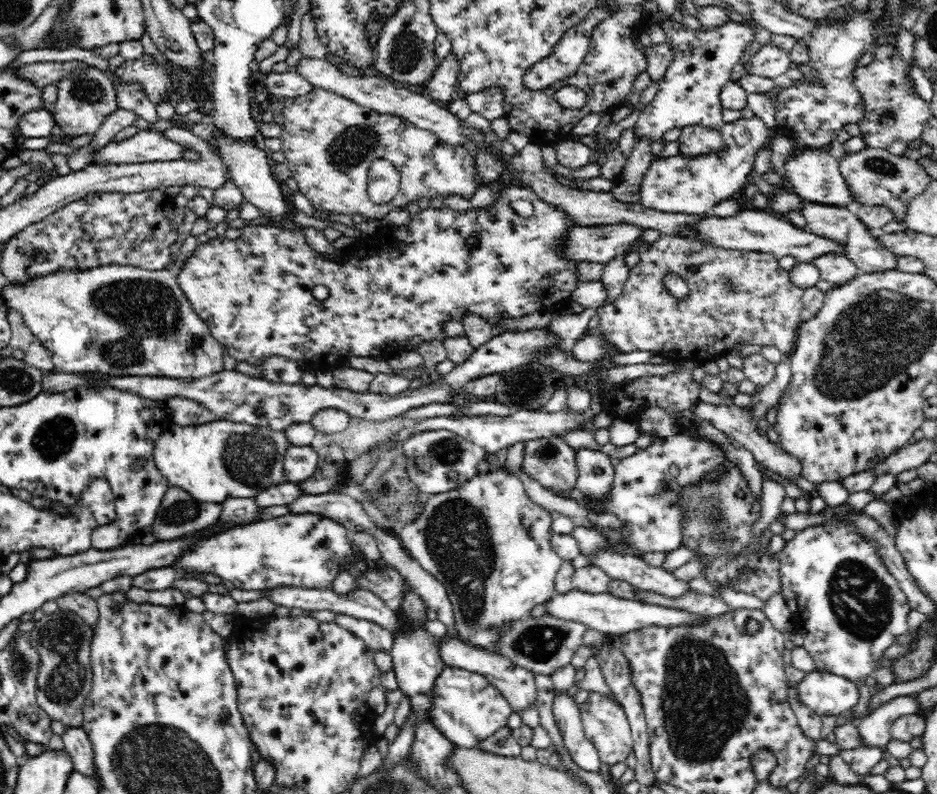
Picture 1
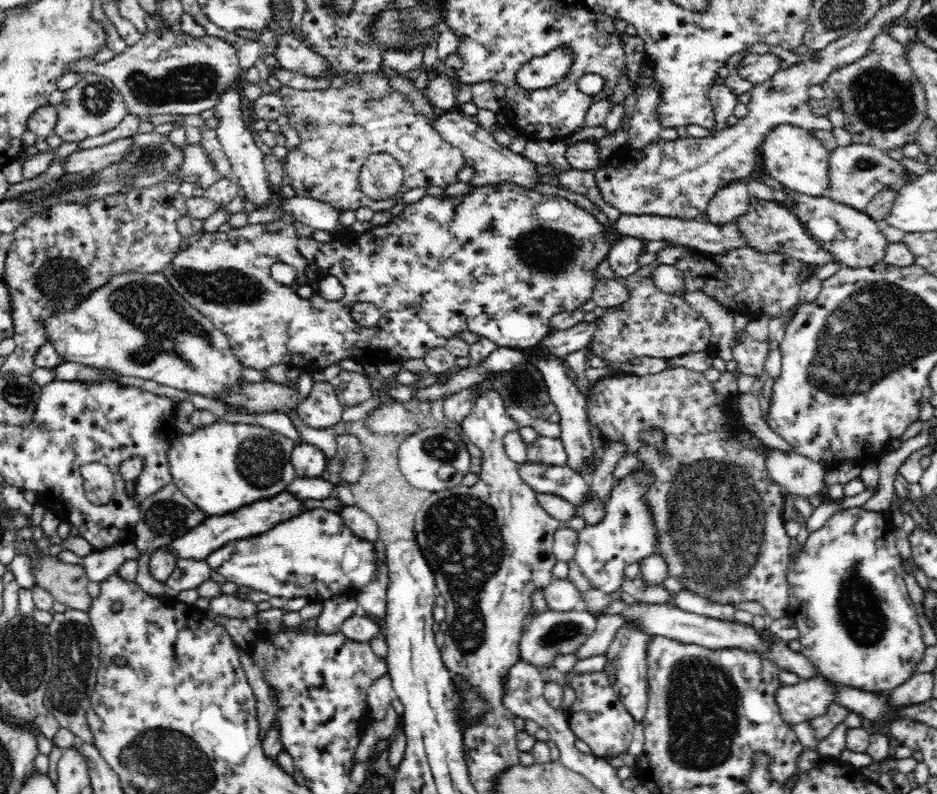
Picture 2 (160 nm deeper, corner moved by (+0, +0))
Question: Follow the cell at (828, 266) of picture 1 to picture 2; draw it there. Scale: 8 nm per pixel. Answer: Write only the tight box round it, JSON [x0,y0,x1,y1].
[732,195,835,266]

